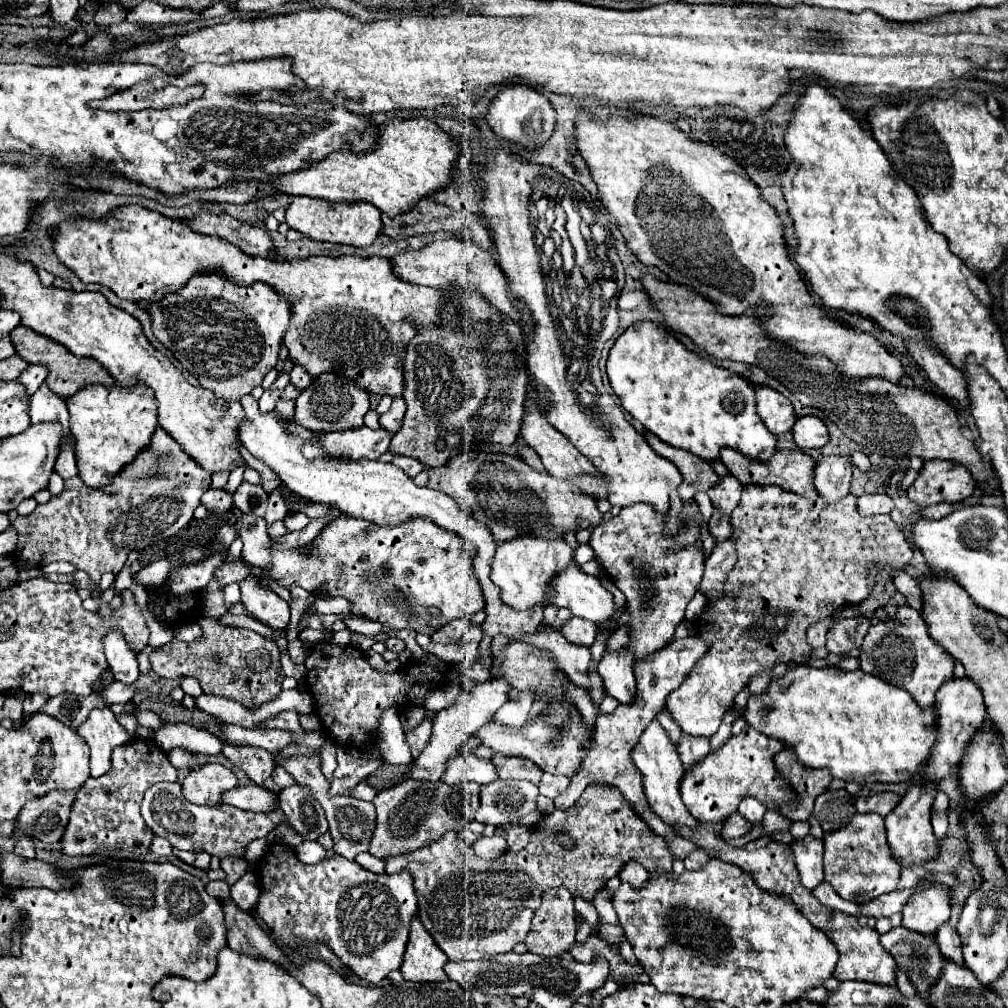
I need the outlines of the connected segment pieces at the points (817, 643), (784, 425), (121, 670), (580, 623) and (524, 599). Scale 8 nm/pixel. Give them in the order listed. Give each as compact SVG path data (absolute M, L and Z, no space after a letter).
M823 619L823 621L817 621L813 623L809 629L807 629L807 641L813 649L819 649L819 647L825 647L825 635L829 631L829 627L835 623L835 619Z
M757 387L757 413L773 435L791 431L797 421L791 401L771 387Z
M119 629L107 631L103 637L103 647L115 679L127 685L133 683L137 679L137 655L131 651L131 647L127 647L123 633Z
M571 617L561 625L561 633L565 635L567 641L575 643L575 645L583 645L583 647L591 647L595 643L595 635L597 635L597 625L587 621L587 619L579 619L579 617Z
M519 535L511 541L497 543L493 557L491 581L501 589L501 599L513 609L529 609L533 605L547 605L547 585L551 577L573 561L573 549L563 537L547 539L537 535Z

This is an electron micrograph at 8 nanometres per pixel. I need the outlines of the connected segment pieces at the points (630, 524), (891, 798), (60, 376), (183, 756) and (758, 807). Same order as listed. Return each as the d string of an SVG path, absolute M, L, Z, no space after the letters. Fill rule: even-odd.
M685 501L677 517L677 533L667 537L665 523L669 513L659 513L649 503L635 503L591 531L589 545L595 549L601 569L627 597L629 643L625 651L629 651L635 661L647 659L651 653L671 643L675 627L685 619L685 607L701 583L705 555L695 543L701 541L705 521L699 505ZM677 543L683 547L675 549Z
M875 793L867 797L857 797L855 809L857 813L879 813L885 817L899 803L899 799L901 797L897 793Z
M15 327L15 331L11 331L11 341L15 343L15 351L21 359L25 359L27 363L39 363L45 365L49 369L47 375L47 385L51 387L51 391L55 391L61 397L71 397L77 389L91 385L91 383L103 383L103 385L113 385L115 379L107 373L107 369L103 365L99 365L99 361L91 359L91 357L77 357L71 355L71 351L67 351L67 347L63 347L61 343L55 343L51 337L47 335L39 335L37 331L31 331L29 327Z
M171 749L171 751L167 751L167 759L171 761L171 765L173 767L185 767L185 769L199 769L199 763L195 763L193 761L193 755L191 753L187 753L185 749Z
M745 797L745 799L739 803L739 809L737 809L737 811L739 811L747 821L759 823L759 821L763 819L767 807L765 807L759 799L755 799L755 797Z

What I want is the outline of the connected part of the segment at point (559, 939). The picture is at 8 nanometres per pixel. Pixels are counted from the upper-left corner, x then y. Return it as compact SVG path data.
M565 887L545 891L541 905L531 921L531 931L525 939L527 951L541 957L555 957L569 949L575 941L575 909L573 895Z

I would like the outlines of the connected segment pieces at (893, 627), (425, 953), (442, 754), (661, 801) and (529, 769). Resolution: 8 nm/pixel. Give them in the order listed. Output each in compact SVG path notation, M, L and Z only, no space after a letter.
M901 605L897 619L877 623L869 629L861 645L861 669L891 685L897 685L915 697L921 709L931 709L937 689L953 677L953 659L927 633L927 623L909 605Z
M415 915L411 921L409 943L405 949L405 959L401 965L401 973L407 981L427 983L427 981L447 981L443 965L447 963L447 955L439 951L437 943L431 939L429 931L423 927L421 919Z
M489 679L477 685L471 693L463 695L455 705L439 711L433 717L431 741L423 749L423 753L413 761L413 771L409 777L423 781L437 781L439 775L445 771L445 763L449 761L449 757L453 757L457 747L497 713L497 709L507 701L507 693L509 693L509 685L503 679Z
M653 719L649 723L649 727L643 731L639 743L635 745L635 751L631 753L631 757L633 757L635 767L643 775L643 787L645 787L647 803L651 803L651 809L669 825L679 823L679 825L695 827L697 821L691 817L687 807L683 807L683 801L679 795L679 781L683 777L683 763L677 755L677 747L671 743L671 739L667 739L667 731L663 731L659 721Z
M493 755L493 765L499 771L501 779L527 779L531 783L539 783L543 771L535 767L531 761L521 761L515 757L503 757L503 755Z

